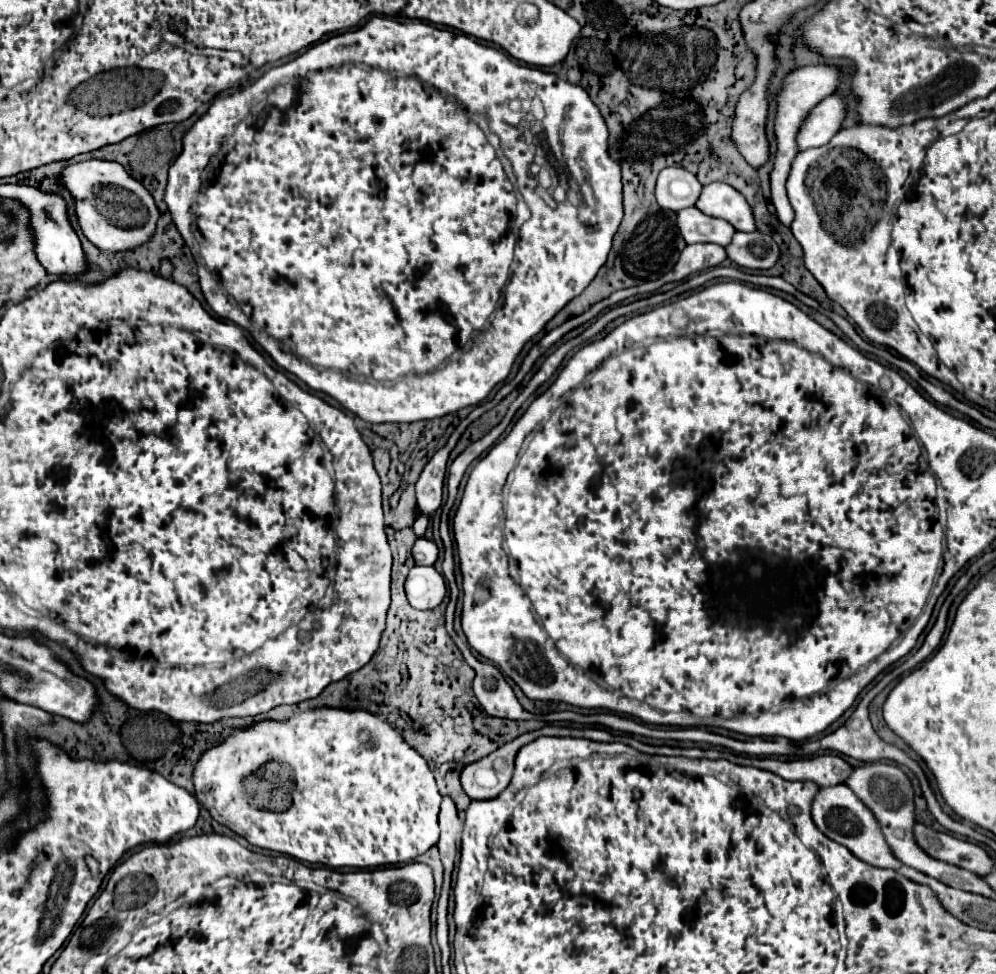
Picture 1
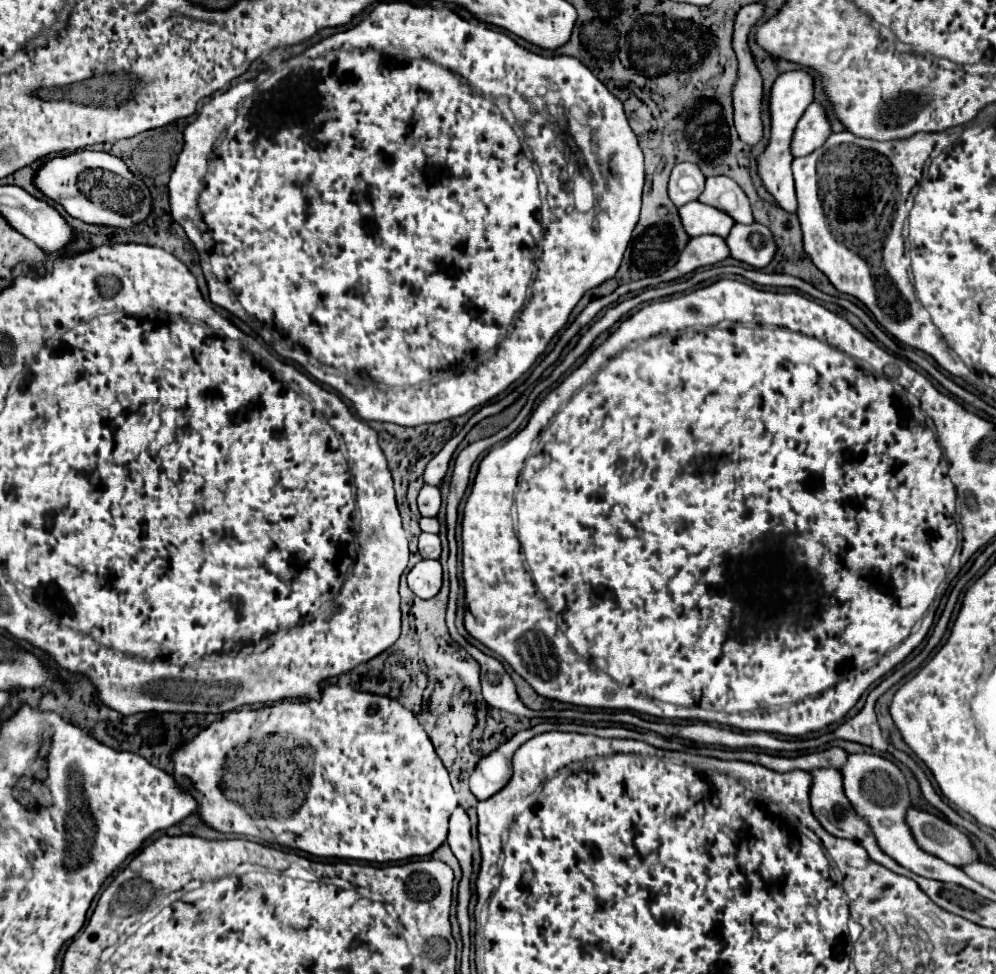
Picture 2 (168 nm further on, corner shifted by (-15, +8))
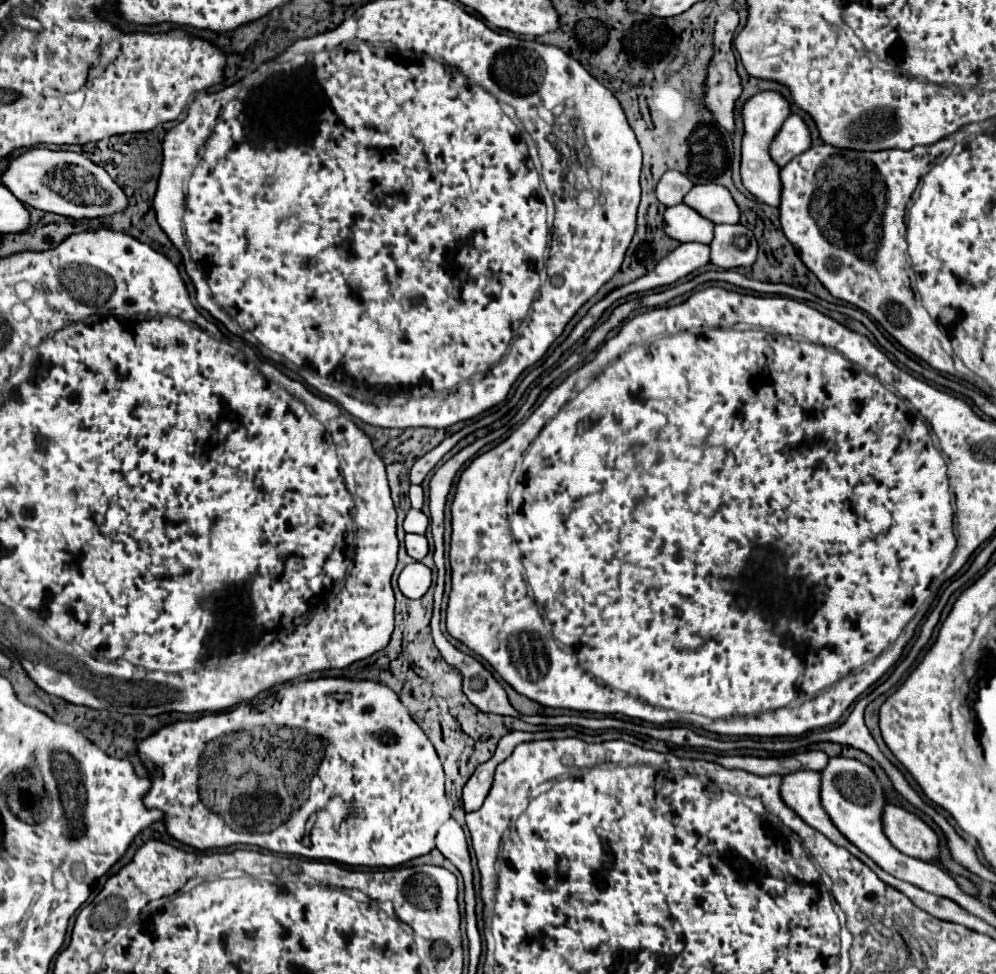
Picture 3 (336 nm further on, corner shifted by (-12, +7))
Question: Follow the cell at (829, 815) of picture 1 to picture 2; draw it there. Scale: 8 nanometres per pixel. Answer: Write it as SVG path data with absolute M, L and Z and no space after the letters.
M818 768L818 770L812 770L810 772L812 776L812 786L810 786L810 806L812 806L812 814L816 816L816 820L822 824L822 828L830 834L834 834L836 838L846 838L846 840L852 840L856 844L860 844L868 856L878 862L880 866L892 870L894 874L900 874L900 876L908 876L912 878L920 890L936 904L936 888L956 888L956 884L940 884L936 880L924 880L922 876L914 876L914 872L910 874L906 868L900 868L896 862L892 862L890 856L886 856L884 852L880 852L874 836L868 832L868 828L864 826L864 822L860 822L860 816L856 816L856 812L852 812L852 804L848 804L848 800L844 800L844 792L842 792L842 780L840 780L840 772L836 768Z

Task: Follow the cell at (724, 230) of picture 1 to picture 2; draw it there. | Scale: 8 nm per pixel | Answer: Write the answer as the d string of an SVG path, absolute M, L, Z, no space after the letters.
M688 202L682 208L678 208L682 226L690 238L702 236L702 234L714 234L714 236L728 236L734 220L702 202Z

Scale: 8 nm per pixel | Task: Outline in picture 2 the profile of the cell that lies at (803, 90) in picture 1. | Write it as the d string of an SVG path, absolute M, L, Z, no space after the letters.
M804 70L780 74L770 90L770 100L768 100L770 102L770 140L768 140L764 152L760 154L756 166L758 166L758 176L762 180L762 186L766 188L766 192L770 192L774 196L776 204L780 208L784 208L786 212L796 212L794 178L792 178L792 170L790 170L790 164L794 160L790 154L792 132L794 132L800 116L812 102L812 96L814 96L814 80Z

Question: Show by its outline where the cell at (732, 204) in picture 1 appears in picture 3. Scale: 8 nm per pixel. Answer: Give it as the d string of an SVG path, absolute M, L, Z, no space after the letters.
M717 183L695 185L683 199L685 205L697 209L703 217L715 223L739 223L739 207L733 201L729 189Z

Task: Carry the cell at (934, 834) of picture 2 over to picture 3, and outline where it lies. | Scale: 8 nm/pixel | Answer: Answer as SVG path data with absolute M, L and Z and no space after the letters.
M889 803L883 811L883 829L901 853L921 861L939 859L939 835L915 813Z

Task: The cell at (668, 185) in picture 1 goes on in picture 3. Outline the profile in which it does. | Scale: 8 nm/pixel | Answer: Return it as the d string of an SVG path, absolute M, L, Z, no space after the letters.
M667 171L659 185L657 185L657 199L665 205L665 207L673 207L683 203L683 197L691 191L693 183L689 177L685 177L683 173L677 171Z

